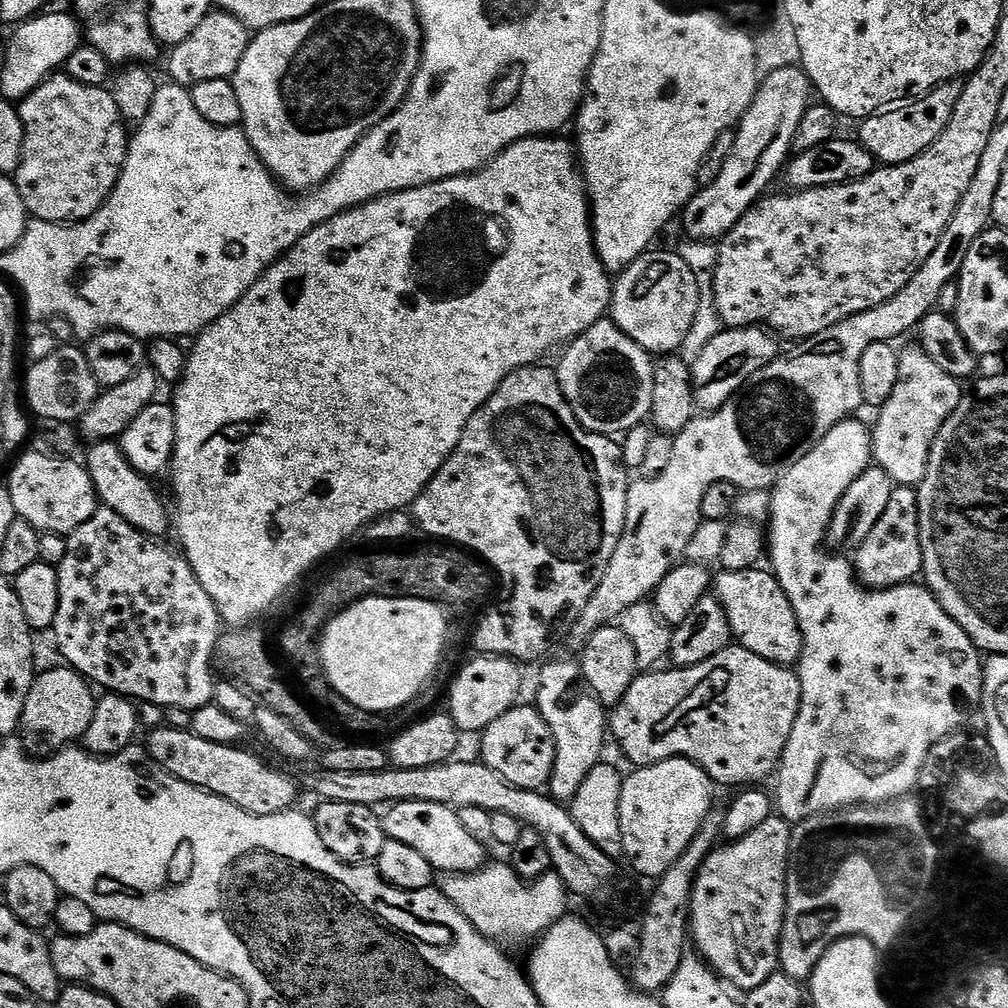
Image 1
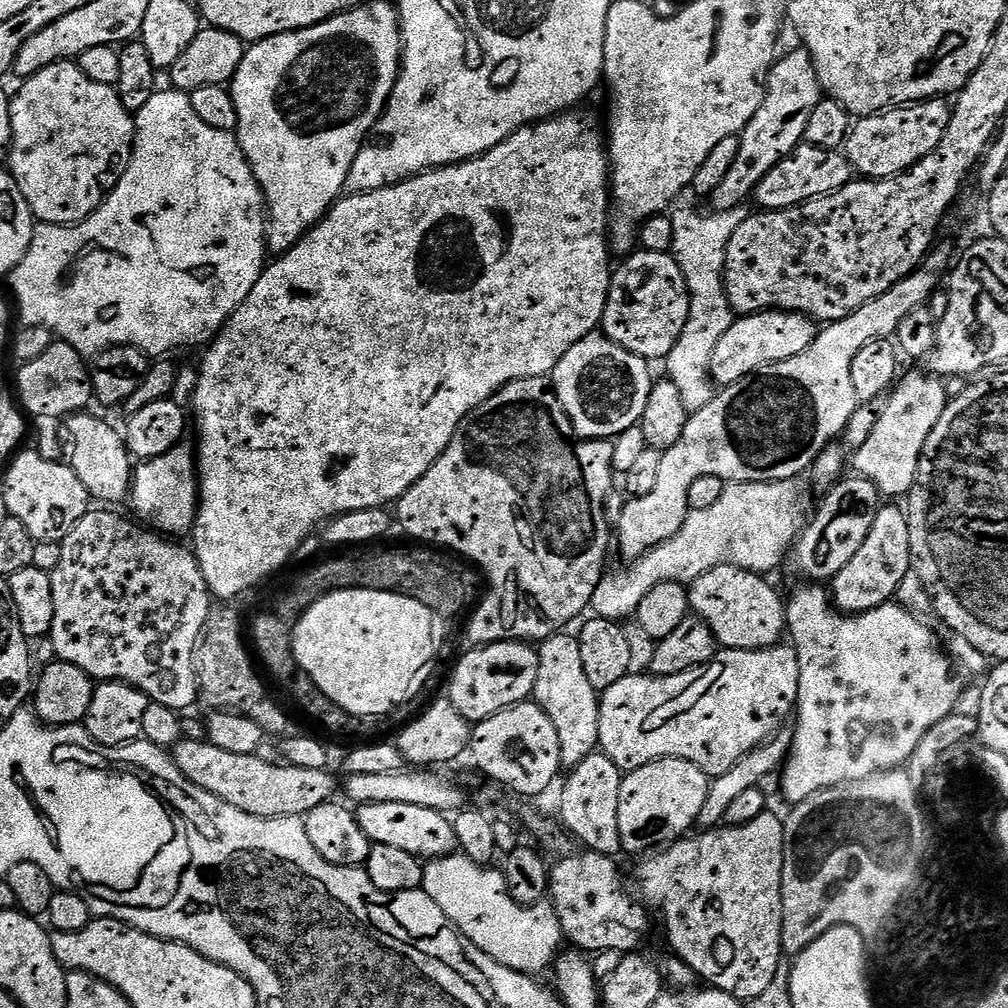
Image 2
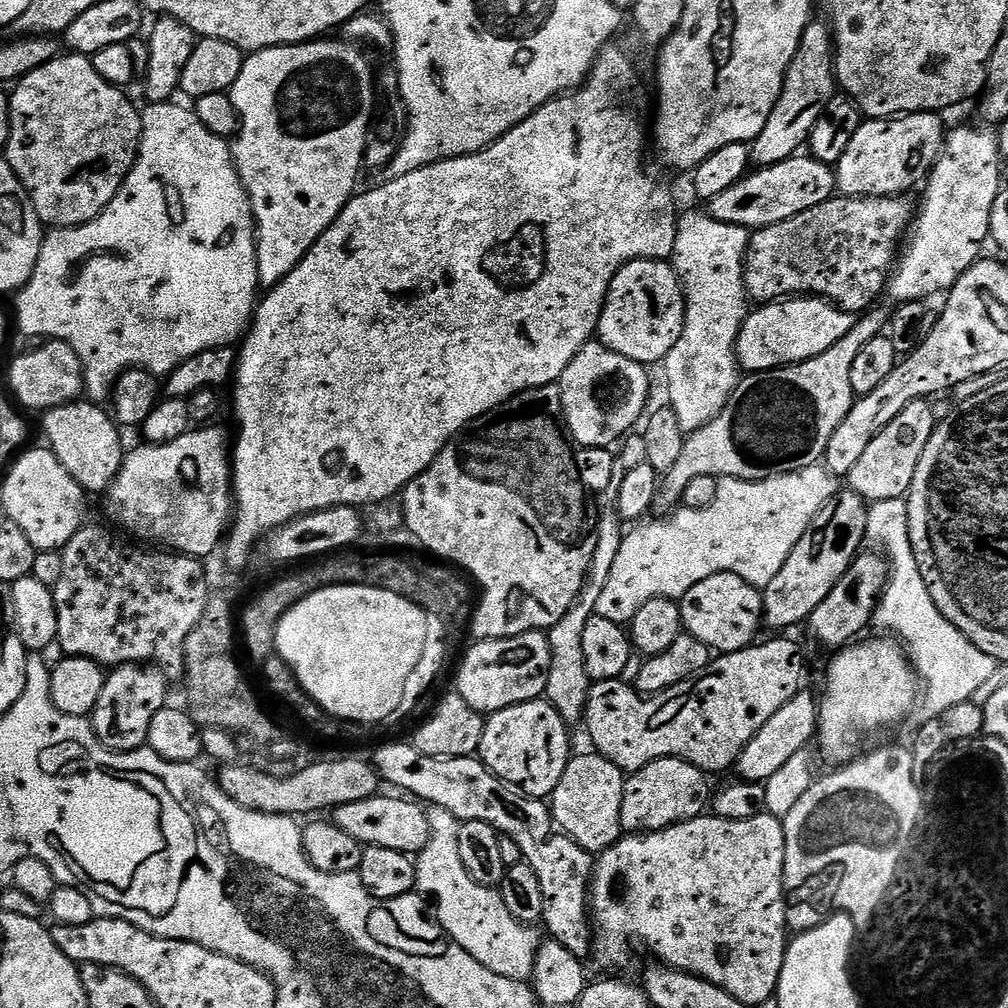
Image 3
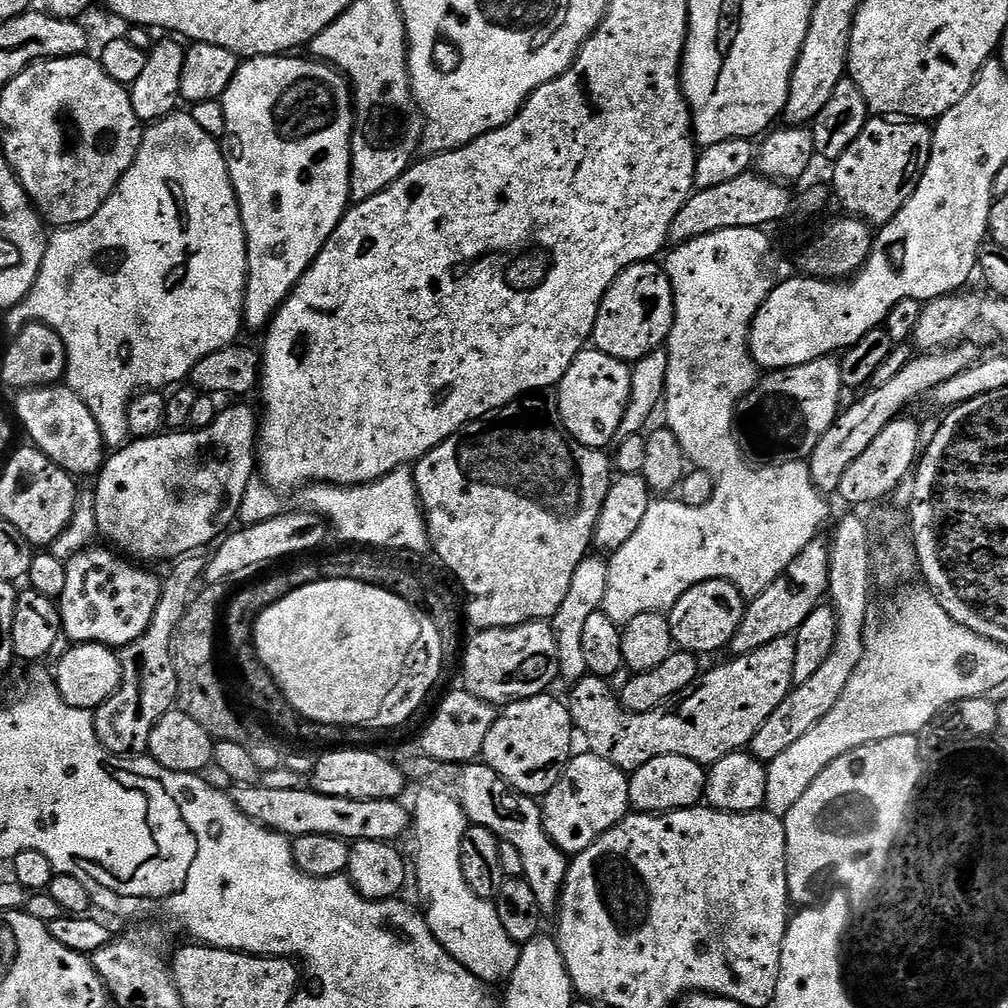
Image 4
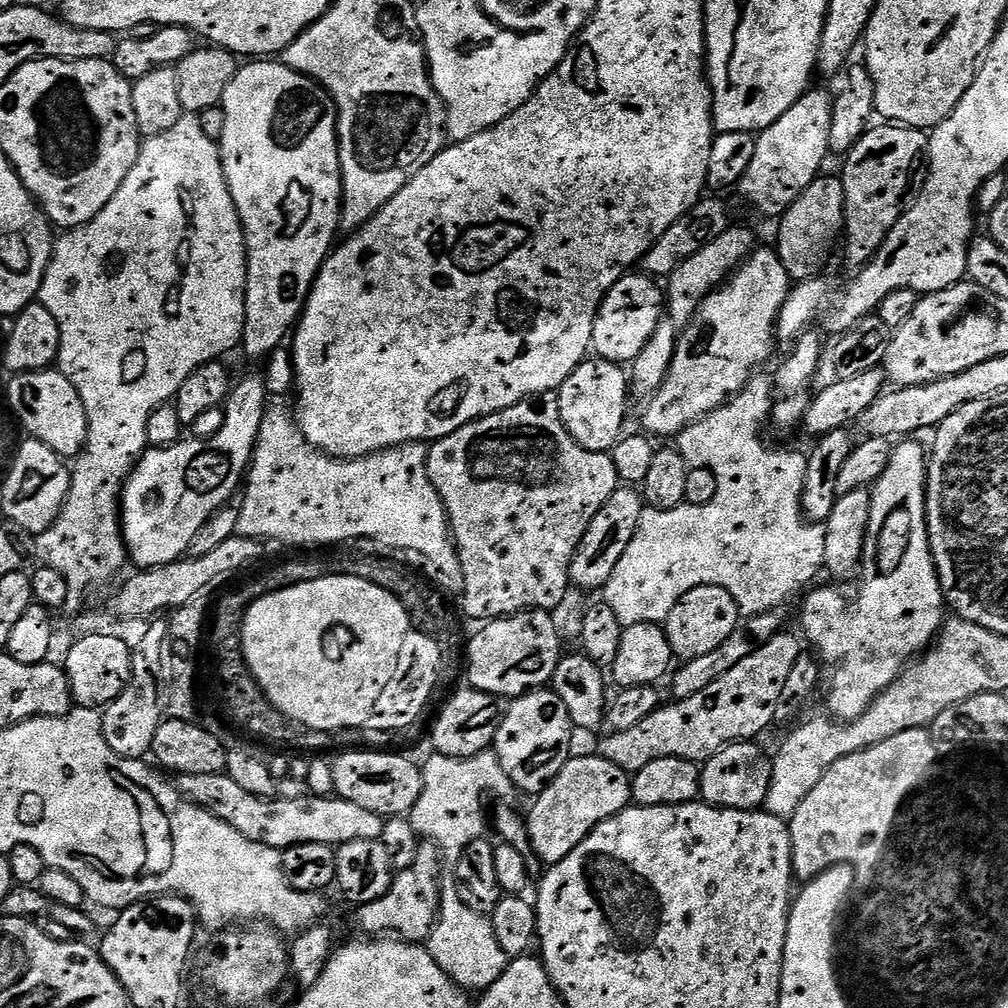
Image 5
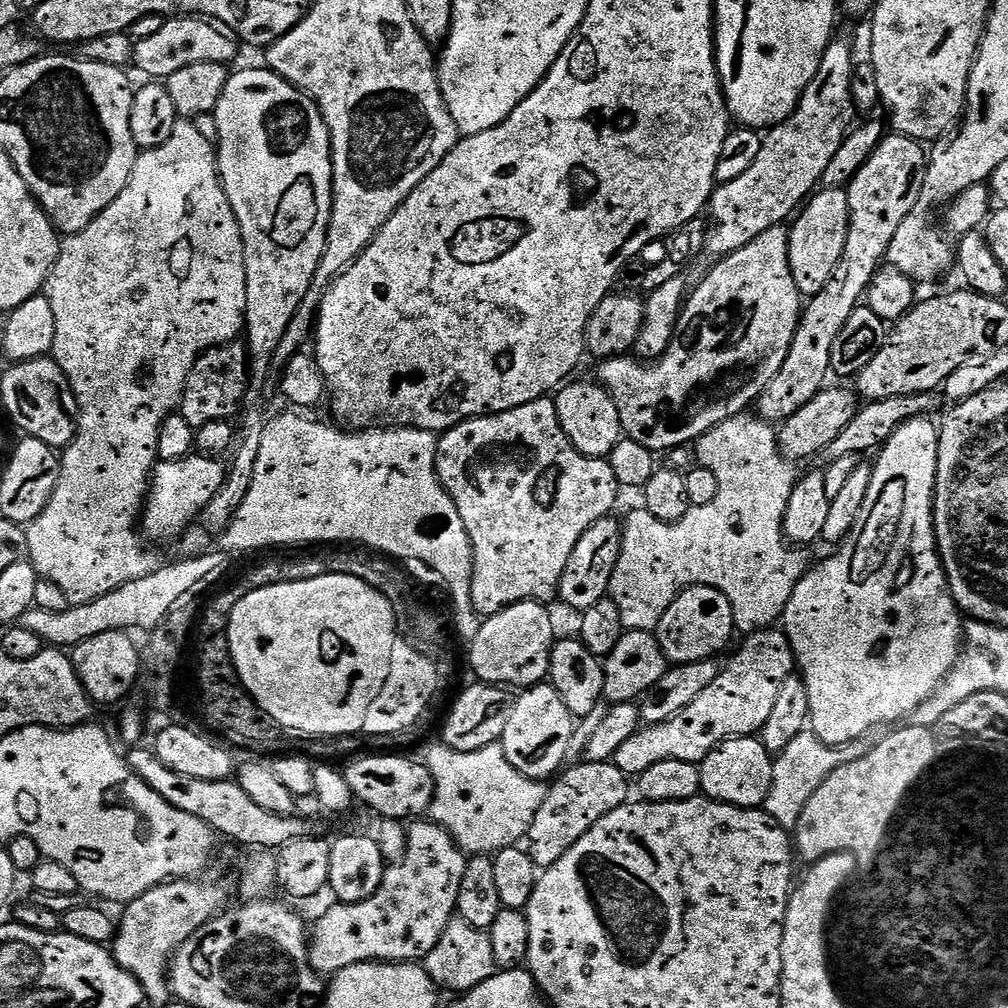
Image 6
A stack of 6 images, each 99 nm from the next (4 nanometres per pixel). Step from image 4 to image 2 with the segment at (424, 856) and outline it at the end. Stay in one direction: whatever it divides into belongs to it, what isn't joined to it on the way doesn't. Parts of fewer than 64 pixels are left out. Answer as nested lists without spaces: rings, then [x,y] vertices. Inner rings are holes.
[[[453,854],[432,858],[424,864],[422,890],[442,906],[448,921],[456,925],[468,943],[478,946],[494,962],[515,972],[536,978],[553,967],[564,931],[551,903],[541,902],[527,906],[518,903],[508,893],[508,883],[503,871],[475,864],[470,857]]]

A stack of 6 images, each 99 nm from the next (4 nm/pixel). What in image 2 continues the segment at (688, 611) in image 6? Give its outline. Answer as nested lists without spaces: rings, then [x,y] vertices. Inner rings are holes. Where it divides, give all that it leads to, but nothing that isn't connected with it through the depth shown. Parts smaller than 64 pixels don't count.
[[[723,564],[698,579],[688,588],[691,611],[710,626],[721,649],[775,648],[785,639],[788,613],[785,597],[780,597],[759,572],[746,572],[732,564]]]

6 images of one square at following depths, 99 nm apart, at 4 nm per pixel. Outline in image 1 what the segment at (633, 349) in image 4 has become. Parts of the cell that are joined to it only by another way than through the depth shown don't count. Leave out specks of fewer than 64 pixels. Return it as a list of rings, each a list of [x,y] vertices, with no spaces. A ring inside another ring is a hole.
[[[649,250],[639,256],[633,264],[625,268],[615,277],[612,289],[610,318],[638,346],[645,348],[650,354],[676,354],[684,347],[686,334],[690,334],[690,326],[694,326],[694,318],[700,309],[700,287],[696,281],[694,270],[686,266],[684,259],[675,251],[656,252]]]

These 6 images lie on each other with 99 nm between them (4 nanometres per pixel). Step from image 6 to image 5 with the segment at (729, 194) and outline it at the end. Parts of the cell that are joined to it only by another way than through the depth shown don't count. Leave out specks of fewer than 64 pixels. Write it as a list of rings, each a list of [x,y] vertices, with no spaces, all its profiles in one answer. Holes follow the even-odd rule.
[[[813,87],[778,122],[755,137],[754,158],[738,183],[738,190],[760,212],[773,218],[787,212],[788,207],[821,175],[824,159],[830,153],[830,118],[833,93]]]

